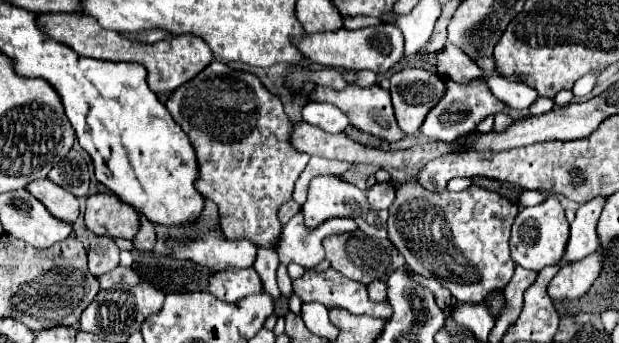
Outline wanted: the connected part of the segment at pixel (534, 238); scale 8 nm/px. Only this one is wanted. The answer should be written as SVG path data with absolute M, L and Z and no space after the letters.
M549 196L545 202L531 208L523 208L517 214L511 228L511 238L509 238L511 258L515 260L515 264L539 272L543 266L557 264L561 260L567 238L569 238L569 222L565 218L565 210L557 200L557 196Z

